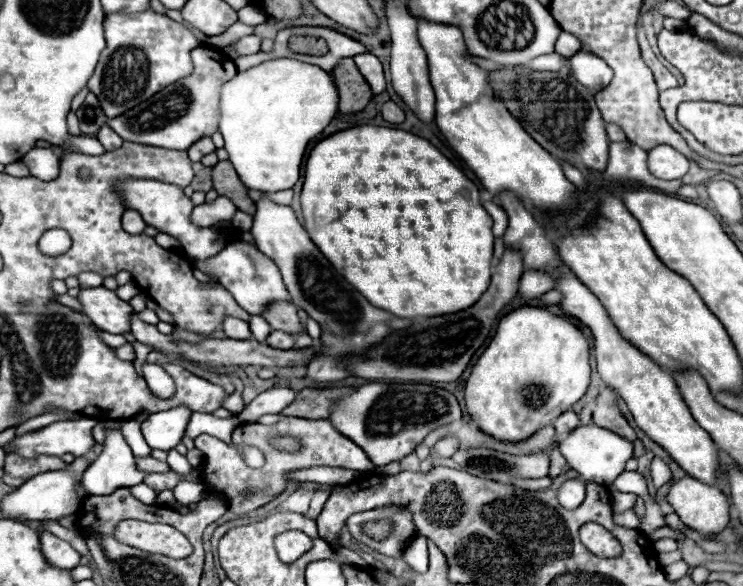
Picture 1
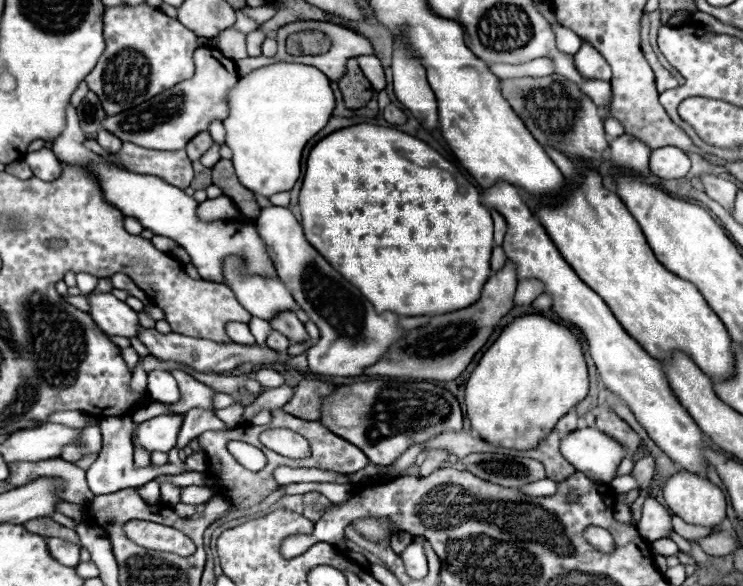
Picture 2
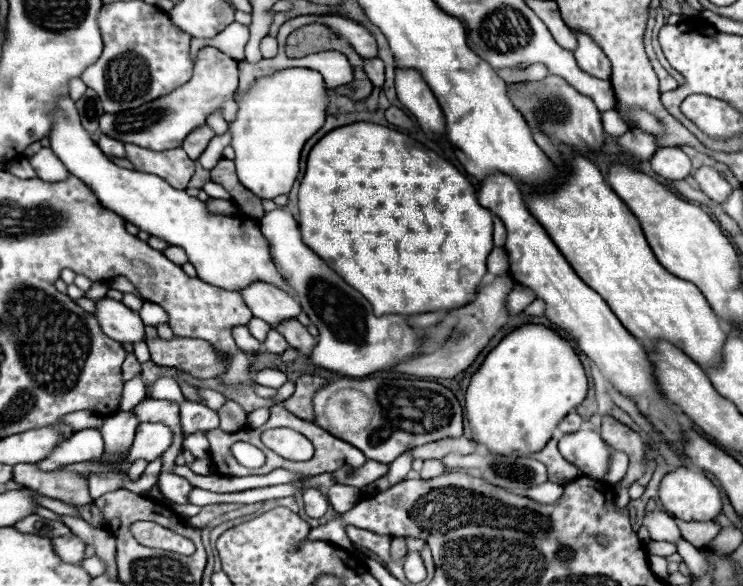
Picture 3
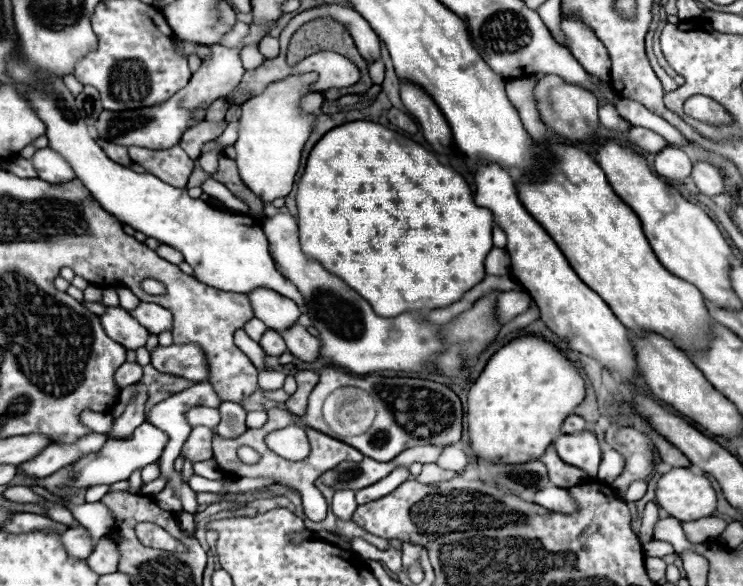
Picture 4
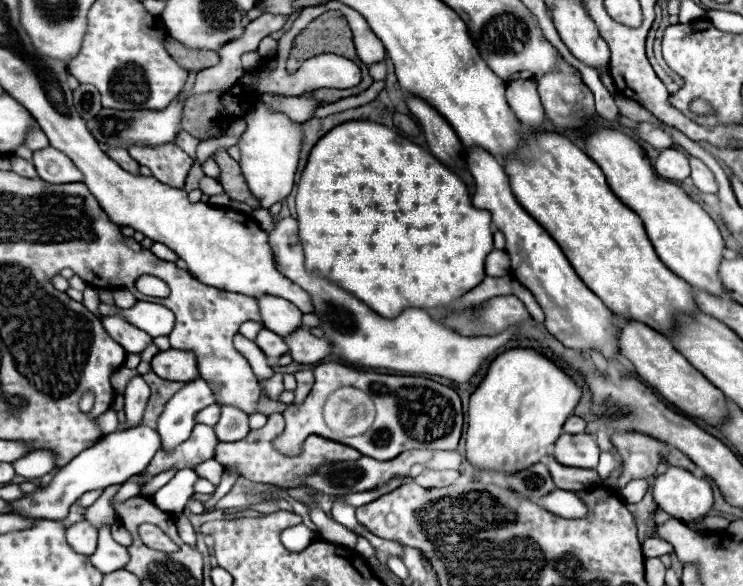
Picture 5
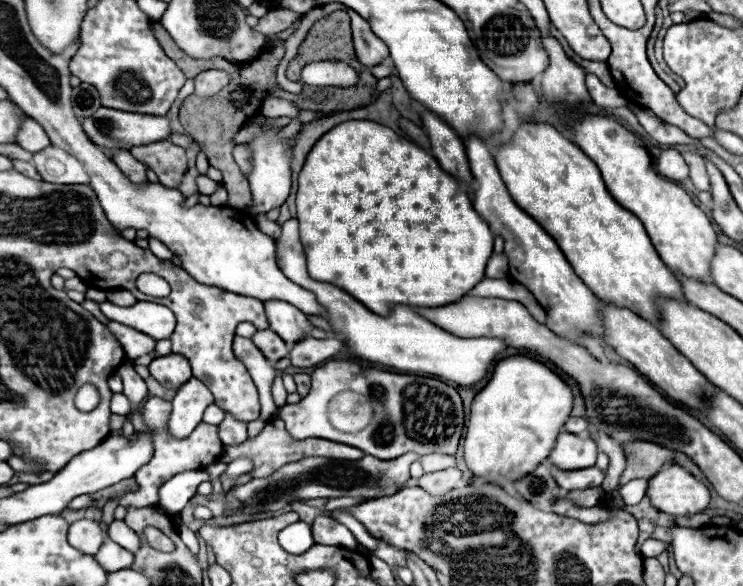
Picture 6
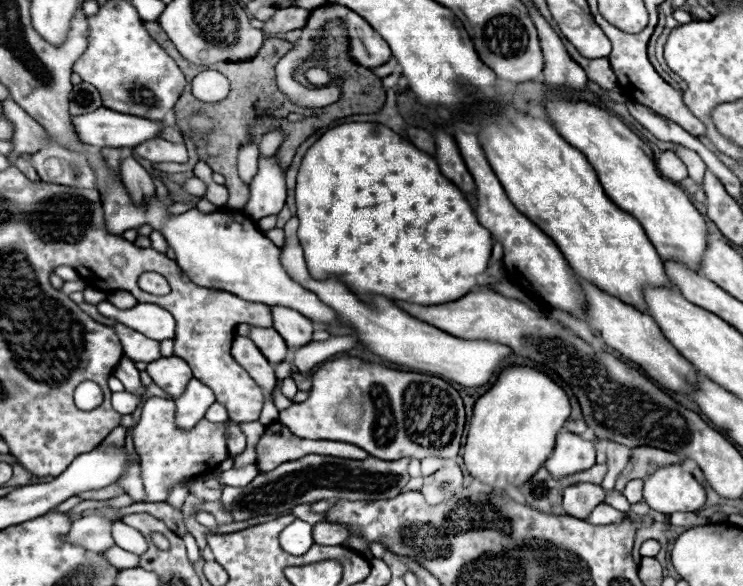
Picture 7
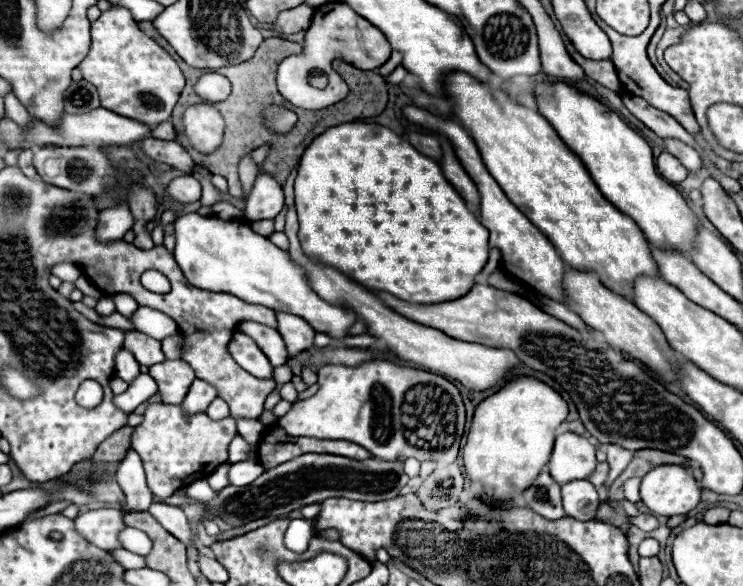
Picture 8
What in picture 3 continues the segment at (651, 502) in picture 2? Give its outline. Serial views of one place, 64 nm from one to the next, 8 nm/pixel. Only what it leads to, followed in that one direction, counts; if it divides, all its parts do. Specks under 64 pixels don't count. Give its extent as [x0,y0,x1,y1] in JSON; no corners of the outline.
[642,509,680,544]

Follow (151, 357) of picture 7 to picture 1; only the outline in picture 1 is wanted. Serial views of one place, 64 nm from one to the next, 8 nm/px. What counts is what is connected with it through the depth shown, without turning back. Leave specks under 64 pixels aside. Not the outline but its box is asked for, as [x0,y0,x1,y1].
[78,286,134,334]

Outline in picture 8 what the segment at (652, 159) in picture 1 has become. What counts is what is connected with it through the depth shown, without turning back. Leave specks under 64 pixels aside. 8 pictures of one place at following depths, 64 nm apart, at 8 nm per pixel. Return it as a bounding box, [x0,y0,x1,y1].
[656,152,688,184]

